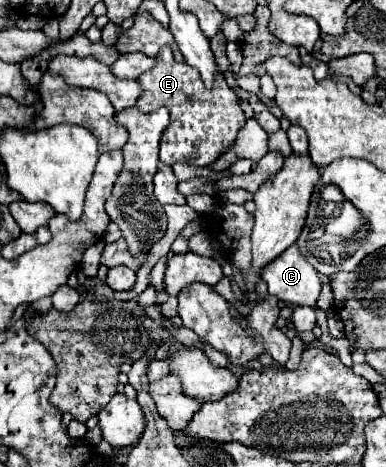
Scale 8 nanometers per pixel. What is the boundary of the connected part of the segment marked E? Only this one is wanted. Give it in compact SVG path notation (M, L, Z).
M168 46L156 55L156 65L150 71L142 73L136 81L142 87L142 95L136 103L138 109L152 111L164 105L170 111L170 125L164 129L160 139L160 161L166 165L210 165L234 143L238 129L246 123L240 101L226 85L220 71L216 71L214 85L212 89L208 89L196 69L192 69L188 63L176 63L172 49Z

